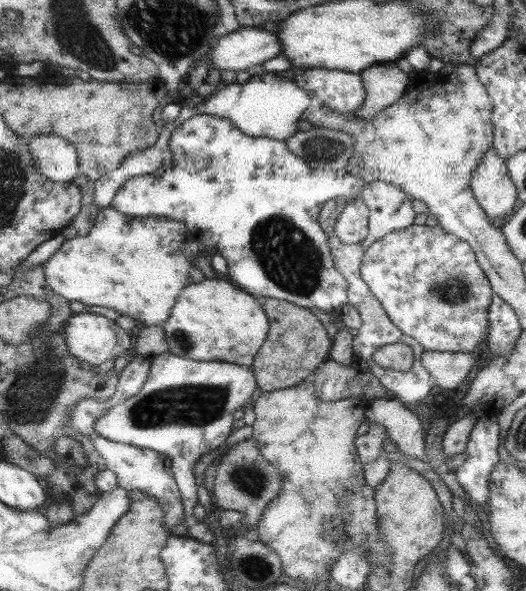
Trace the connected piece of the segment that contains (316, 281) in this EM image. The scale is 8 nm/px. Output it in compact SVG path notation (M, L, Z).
M198 114L192 116L192 118L186 120L180 128L174 130L170 137L170 145L172 155L174 155L173 167L171 170L163 171L162 175L157 176L155 174L138 175L132 179L128 179L122 189L118 191L116 199L112 203L112 207L118 208L118 211L122 211L123 214L131 215L137 218L145 218L148 216L162 216L172 220L182 221L185 226L189 228L189 231L202 238L206 248L216 247L216 251L222 257L225 257L228 265L228 273L226 278L232 281L234 285L242 289L242 291L248 292L250 295L258 296L262 299L278 299L288 303L292 303L297 307L302 307L308 310L320 309L325 313L335 313L338 310L342 310L344 306L349 305L349 283L348 281L336 270L335 263L330 253L330 241L328 235L322 230L320 223L318 222L318 216L322 211L322 206L326 201L331 199L338 199L339 197L346 197L348 201L345 203L340 216L336 220L334 226L334 233L336 237L340 238L340 241L345 244L360 244L368 235L368 223L369 223L369 209L364 199L360 196L360 193L366 185L364 179L350 171L346 171L345 168L333 170L320 168L316 169L310 167L304 159L294 155L286 145L285 141L275 140L270 138L256 138L249 136L240 131L232 121L228 118L219 118L214 115L202 115Z

